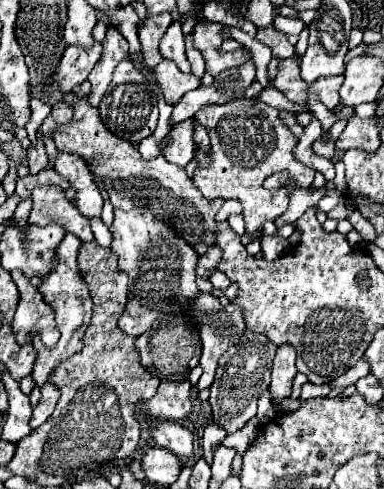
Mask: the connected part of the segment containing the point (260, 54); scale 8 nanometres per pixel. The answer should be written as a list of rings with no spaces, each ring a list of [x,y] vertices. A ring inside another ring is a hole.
[[[222,26],[220,36],[222,36],[222,38],[230,38],[230,36],[232,36],[234,40],[242,42],[242,44],[252,52],[252,56],[254,56],[254,60],[256,60],[256,66],[258,66],[256,80],[258,80],[258,82],[262,82],[262,86],[266,88],[266,86],[268,86],[266,66],[268,66],[268,62],[270,62],[270,58],[272,58],[272,50],[270,50],[266,44],[262,44],[260,40],[256,40],[256,38],[248,36],[246,32],[242,32],[240,28],[234,28],[234,26]]]

